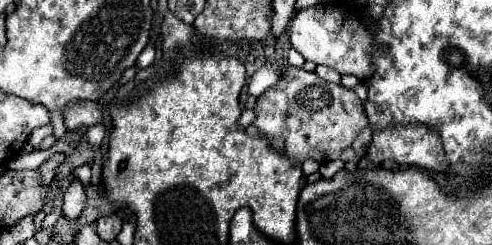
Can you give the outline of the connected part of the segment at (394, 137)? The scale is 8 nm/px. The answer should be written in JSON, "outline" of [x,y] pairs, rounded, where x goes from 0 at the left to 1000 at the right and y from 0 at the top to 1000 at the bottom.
{"outline":[[[856,502],[799,510],[799,518],[783,518],[783,527],[758,535],[758,576],[746,600],[742,641],[750,657],[758,657],[758,665],[778,665],[787,649],[799,649],[811,673],[839,673],[839,682],[856,682],[856,690],[892,698],[892,706],[904,706],[913,690],[892,543],[872,527],[872,518],[864,518],[864,510],[856,510]]]}

